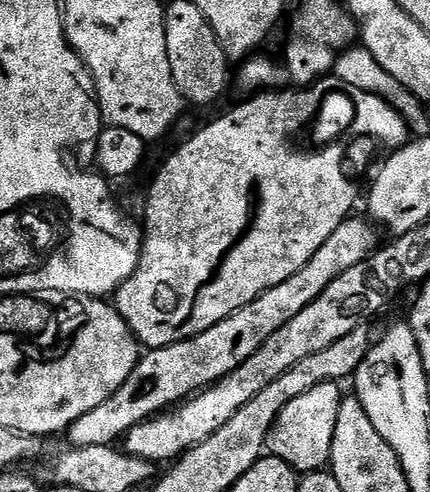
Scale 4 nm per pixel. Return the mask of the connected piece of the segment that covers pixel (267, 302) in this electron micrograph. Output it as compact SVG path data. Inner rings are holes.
M368 217L356 218L344 219L342 225L338 225L338 229L330 233L322 249L318 249L318 253L314 253L314 257L310 257L310 261L306 261L306 265L302 265L302 269L298 269L294 277L282 281L282 285L274 285L274 289L262 293L254 301L250 301L250 305L218 321L218 325L206 329L206 333L198 333L194 338L178 341L174 345L154 347L141 354L140 362L118 389L118 393L102 401L98 409L90 409L90 413L78 417L78 421L72 423L66 432L66 438L69 439L67 442L74 447L115 444L127 435L130 428L137 427L145 419L151 419L165 409L187 400L201 389L211 387L213 383L238 369L238 365L254 357L266 337L278 333L278 329L282 329L286 321L298 317L298 313L302 313L302 309L306 309L306 305L310 305L310 301L314 301L314 297L318 297L322 289L326 289L326 285L334 281L334 277L342 277L346 269L354 269L354 265L369 258L377 250L377 224Z

